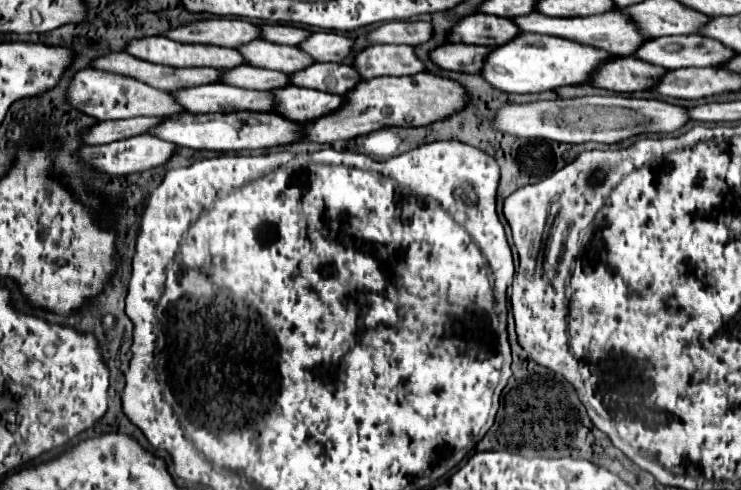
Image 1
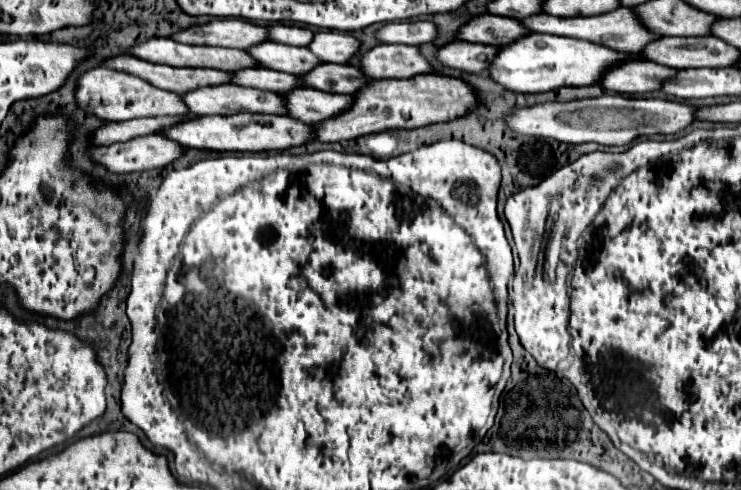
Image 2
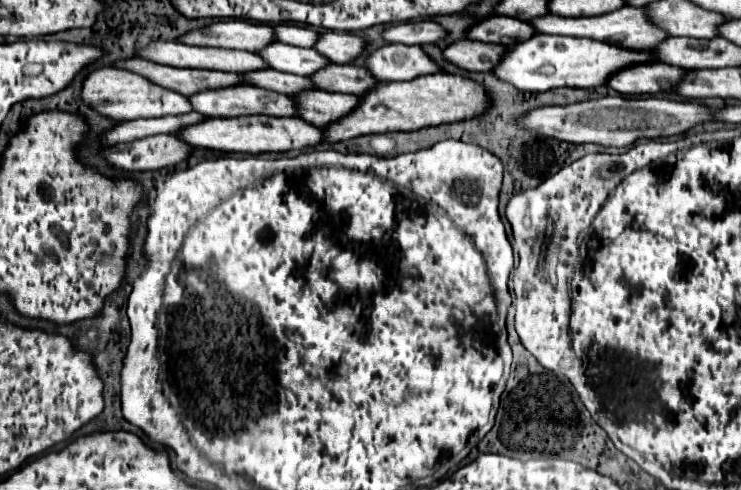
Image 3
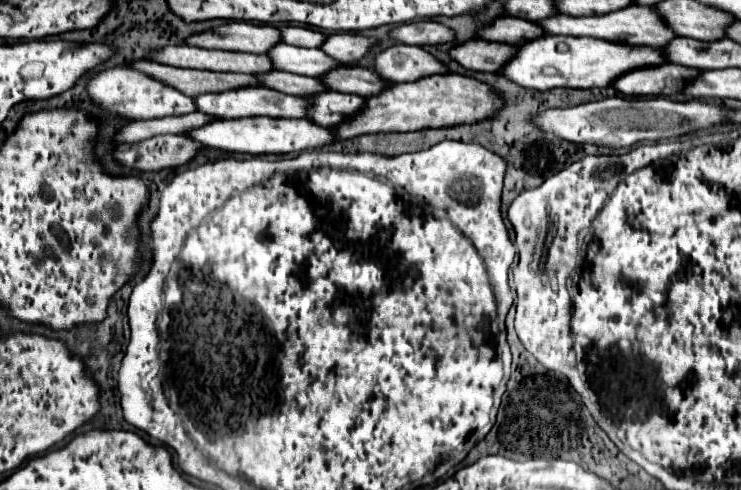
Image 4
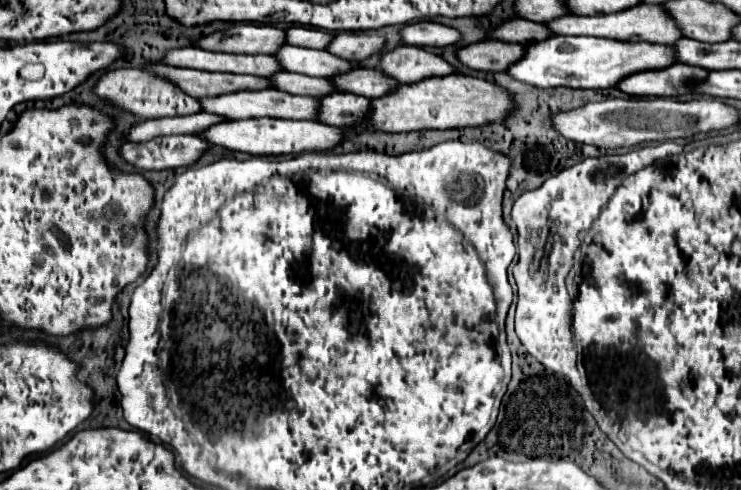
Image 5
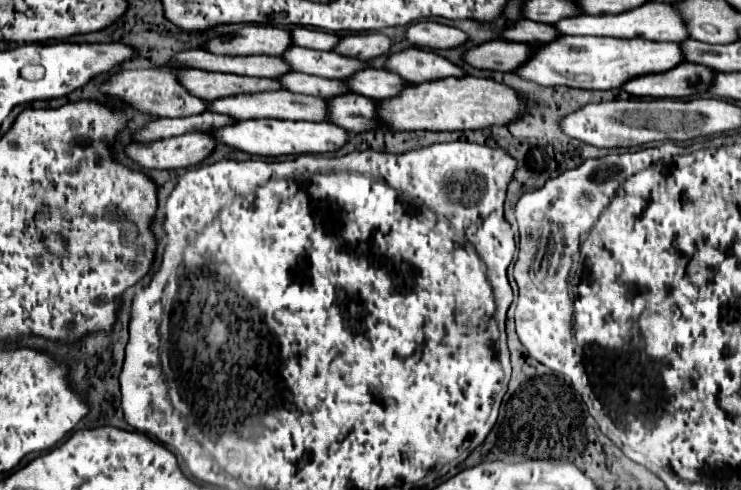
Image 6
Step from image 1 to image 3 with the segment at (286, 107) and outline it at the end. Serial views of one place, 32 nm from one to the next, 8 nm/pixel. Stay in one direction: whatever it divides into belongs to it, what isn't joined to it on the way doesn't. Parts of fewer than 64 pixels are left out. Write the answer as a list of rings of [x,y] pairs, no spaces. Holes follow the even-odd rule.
[[[310,90],[294,98],[300,108],[300,118],[320,128],[348,116],[348,112],[352,112],[352,108],[356,108],[360,102],[360,98],[354,94],[336,94],[324,90]]]

